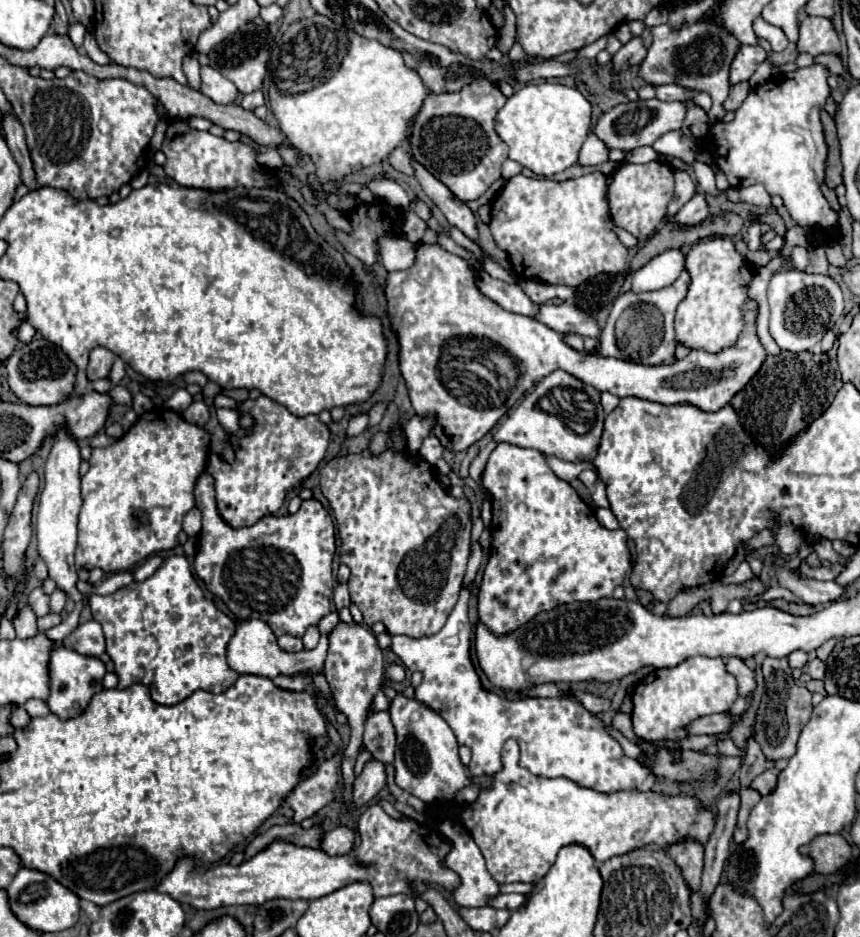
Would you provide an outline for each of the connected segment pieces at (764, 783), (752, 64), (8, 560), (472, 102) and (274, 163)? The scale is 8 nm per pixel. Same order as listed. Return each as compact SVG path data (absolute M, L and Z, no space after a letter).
M776 768L764 770L760 776L756 776L756 778L754 778L752 788L754 788L754 790L758 790L762 796L770 794L770 792L776 788L776 778L778 778L778 772L780 772L780 770L776 770Z
M740 46L740 50L736 52L732 64L730 64L730 82L742 82L748 80L754 70L758 68L758 64L762 64L766 60L766 52L760 46Z
M30 472L28 478L24 480L20 492L18 492L16 506L14 506L10 518L8 518L6 532L4 532L4 542L2 542L4 570L8 574L18 574L20 566L24 562L24 554L26 554L26 548L28 548L30 536L32 536L30 514L32 514L34 498L38 494L38 486L40 486L38 474Z
M480 78L476 82L470 82L460 92L446 92L446 94L430 94L412 126L412 136L408 150L410 154L440 182L444 182L454 196L458 196L464 202L478 200L490 186L500 178L500 166L508 158L508 146L502 142L502 138L494 130L494 118L498 110L506 104L506 96L498 90L498 86L492 86L488 78Z
M269 148L266 152L258 152L256 156L257 162L269 169L281 169L285 163L277 149Z

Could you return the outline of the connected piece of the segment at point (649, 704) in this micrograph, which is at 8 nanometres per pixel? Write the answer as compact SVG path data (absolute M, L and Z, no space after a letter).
M696 656L674 668L654 670L636 686L632 696L634 732L648 742L660 738L682 740L686 738L684 726L688 726L692 720L700 716L726 712L736 698L736 678L730 672L726 672L724 660Z

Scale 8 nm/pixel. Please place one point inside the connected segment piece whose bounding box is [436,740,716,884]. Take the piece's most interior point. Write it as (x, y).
(520, 824)

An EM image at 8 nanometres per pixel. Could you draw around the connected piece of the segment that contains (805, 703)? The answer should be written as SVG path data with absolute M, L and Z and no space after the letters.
M766 658L762 664L762 672L766 682L766 692L762 696L762 702L756 714L752 736L760 744L764 756L776 762L780 758L792 758L792 754L796 754L798 736L812 716L812 704L810 704L812 694L806 688L800 688L794 684L792 670L786 658Z

